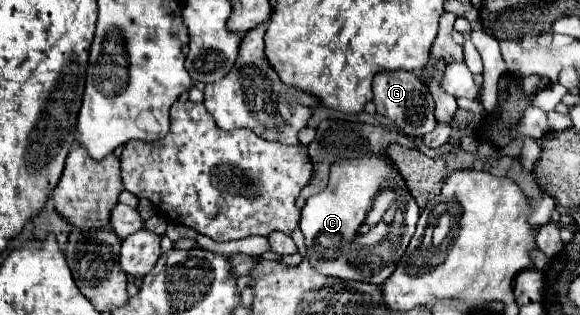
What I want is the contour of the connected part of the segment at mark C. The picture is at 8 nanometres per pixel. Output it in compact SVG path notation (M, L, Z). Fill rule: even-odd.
M362 156L352 162L338 162L330 168L328 188L308 198L306 206L302 208L300 230L304 234L306 258L310 266L314 266L314 270L318 270L324 276L334 276L342 280L362 280L380 286L382 282L386 282L386 278L398 264L400 256L404 254L408 240L416 230L418 214L420 210L414 198L410 198L410 192L406 190L402 176L394 170L394 166L388 162L386 156ZM382 190L396 190L396 200L392 202L388 216L392 216L394 222L406 222L406 224L392 226L384 244L368 248L370 256L356 256L354 250L356 232L364 224L368 210L374 206L374 200Z

